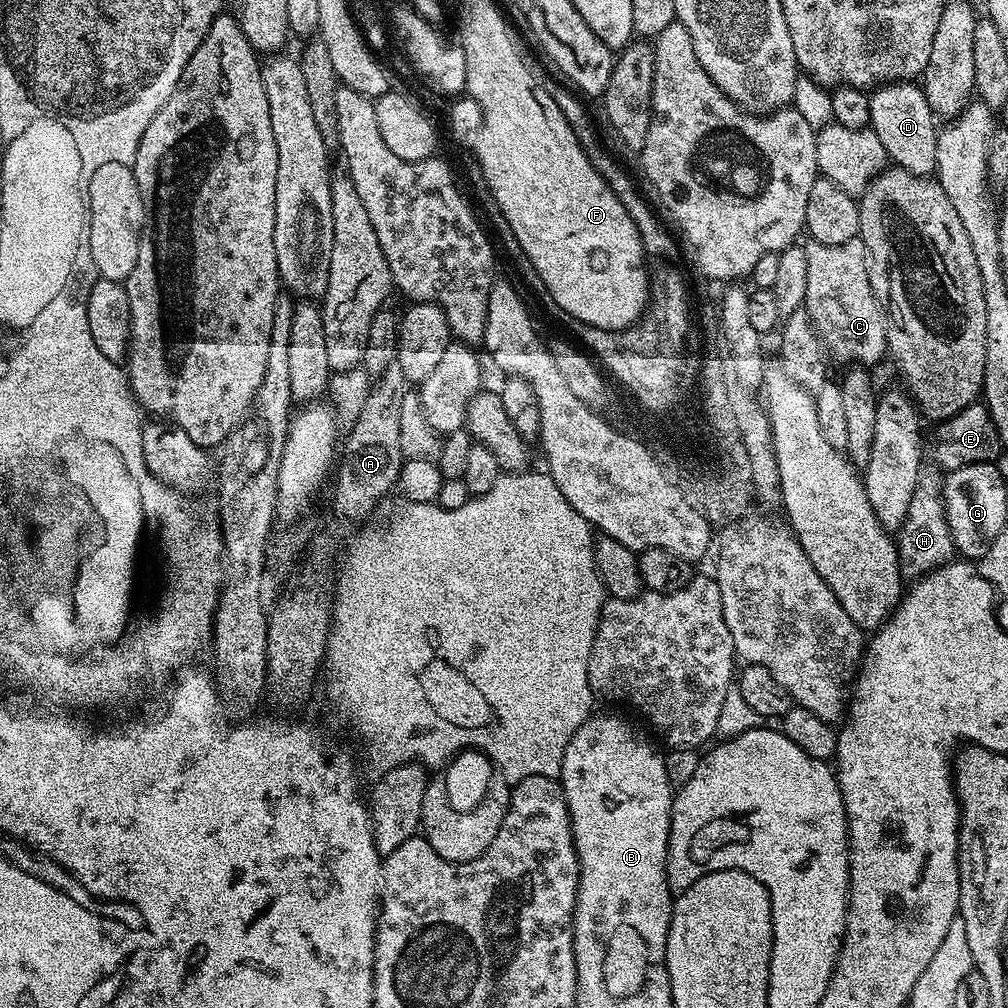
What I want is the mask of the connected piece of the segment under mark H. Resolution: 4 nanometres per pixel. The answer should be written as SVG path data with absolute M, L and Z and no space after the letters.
M925 467L921 471L914 486L914 495L910 498L910 510L906 510L906 522L900 528L896 540L900 574L908 582L915 582L927 572L933 572L954 554L952 535L944 509L944 476L935 467L932 468Z

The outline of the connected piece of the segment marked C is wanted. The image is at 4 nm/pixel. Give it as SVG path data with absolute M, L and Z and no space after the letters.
M809 239L807 243L803 245L806 254L806 298L803 309L816 325L816 333L824 341L825 349L833 357L836 355L840 360L848 360L844 362L855 362L860 366L873 366L880 359L885 359L888 321L880 299L870 286L868 251L864 243L826 246L814 239Z

